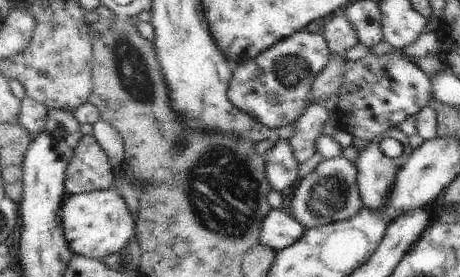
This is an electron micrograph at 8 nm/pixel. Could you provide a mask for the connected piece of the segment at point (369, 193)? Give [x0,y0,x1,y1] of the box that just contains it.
[355,128,413,210]

